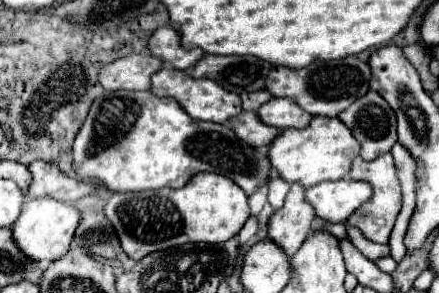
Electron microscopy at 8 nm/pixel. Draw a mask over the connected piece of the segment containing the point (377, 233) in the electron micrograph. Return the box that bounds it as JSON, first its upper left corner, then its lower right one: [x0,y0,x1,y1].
[348,156,402,244]

